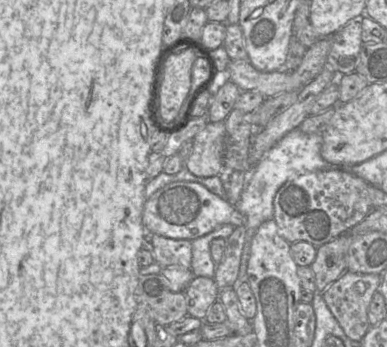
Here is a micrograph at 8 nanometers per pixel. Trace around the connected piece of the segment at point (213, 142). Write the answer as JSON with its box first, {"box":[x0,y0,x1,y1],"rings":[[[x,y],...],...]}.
{"box":[185,122,225,177],"rings":[[[209,122],[193,138],[193,151],[185,163],[187,169],[198,177],[218,176],[223,165],[225,147],[225,122]]]}

